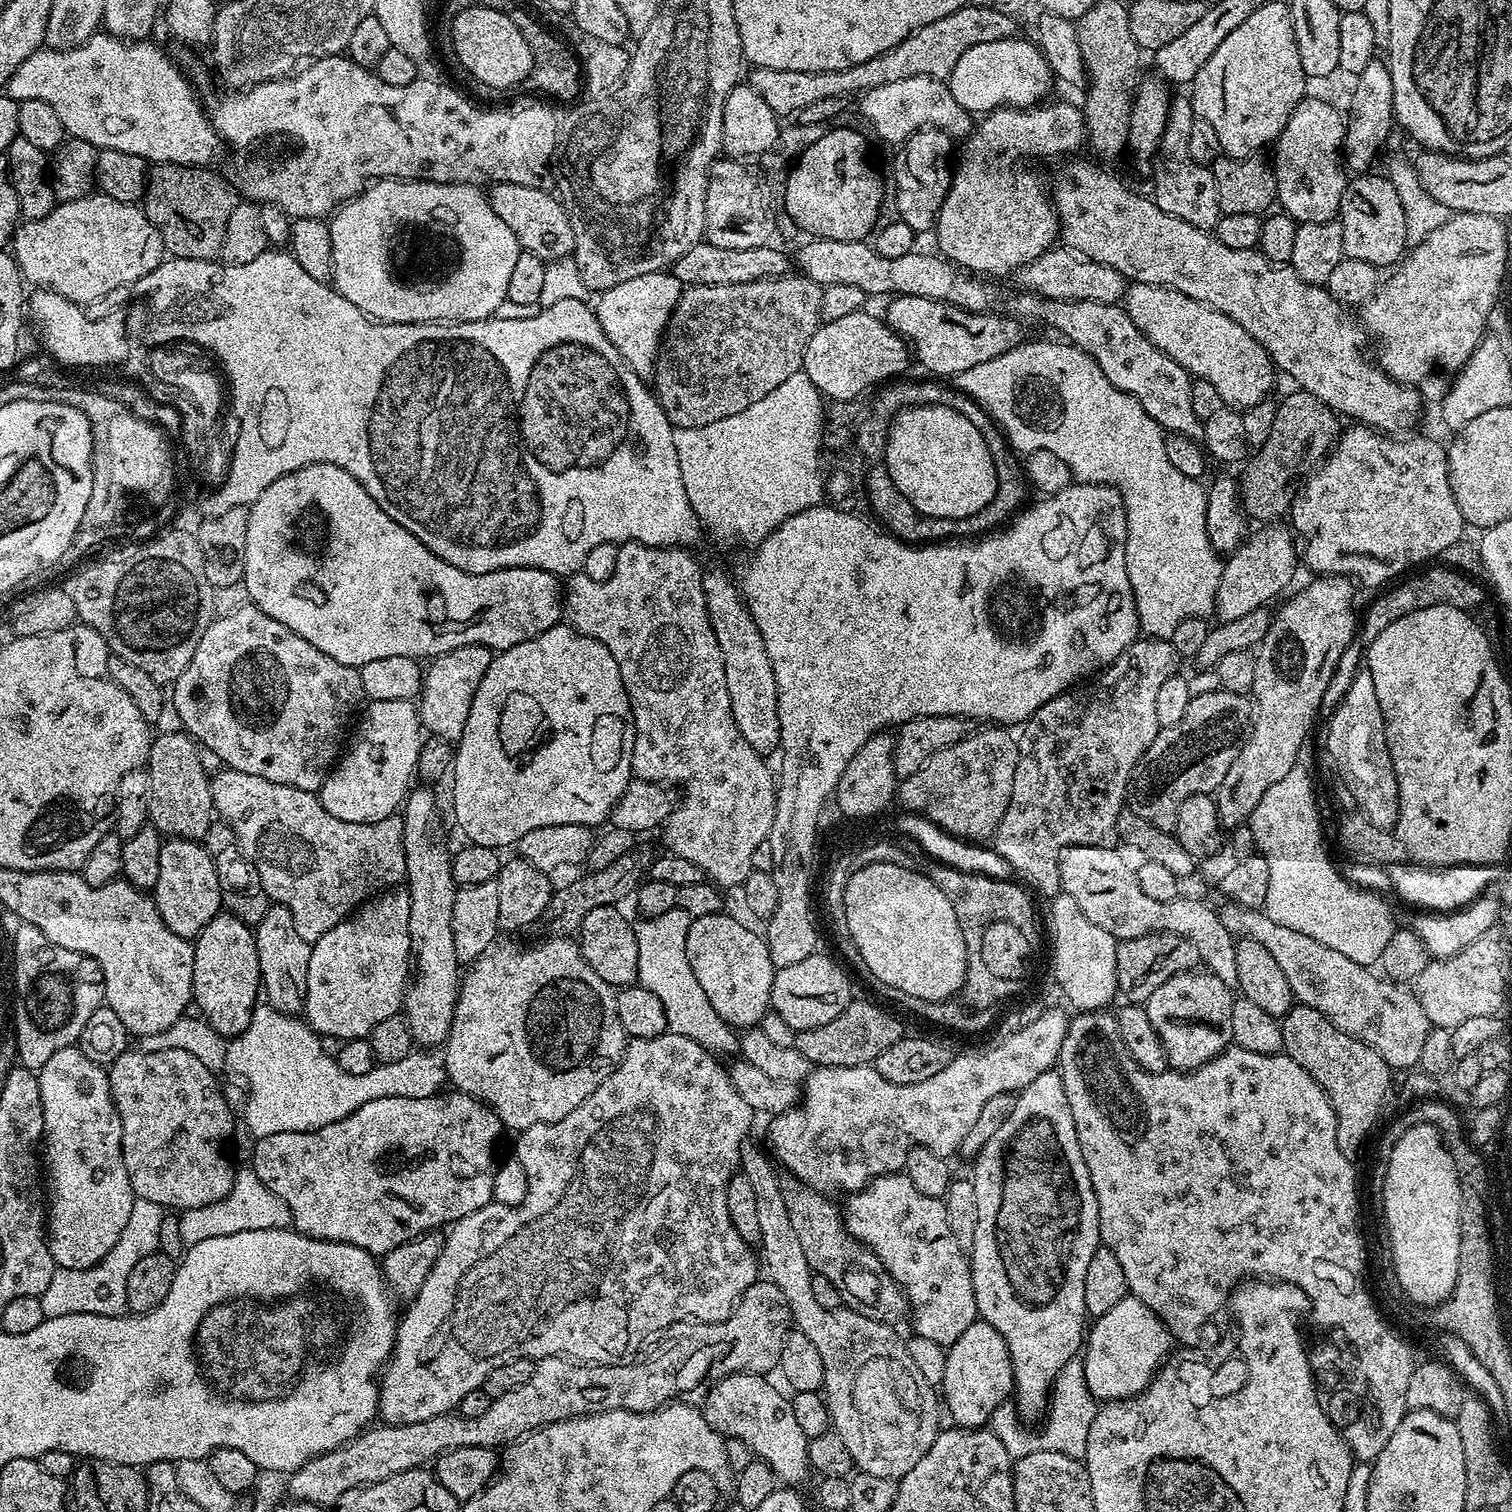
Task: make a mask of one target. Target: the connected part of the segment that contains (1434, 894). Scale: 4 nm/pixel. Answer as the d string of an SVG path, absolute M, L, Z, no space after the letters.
M1407 862L1408 864L1387 865L1387 887L1396 891L1396 896L1404 904L1412 908L1424 908L1428 914L1452 914L1459 908L1467 906L1471 900L1476 900L1488 887L1499 885L1506 872L1495 864L1455 864L1449 868L1429 868L1423 864Z

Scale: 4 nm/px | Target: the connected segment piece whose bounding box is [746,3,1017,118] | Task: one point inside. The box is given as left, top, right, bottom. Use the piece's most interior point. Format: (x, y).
(935, 49)

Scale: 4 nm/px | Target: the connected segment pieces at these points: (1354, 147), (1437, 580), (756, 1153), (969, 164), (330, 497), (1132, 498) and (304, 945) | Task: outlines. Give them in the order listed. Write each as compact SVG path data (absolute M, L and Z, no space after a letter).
M1377 58L1354 78L1356 89L1352 92L1352 101L1346 108L1344 126L1344 147L1342 163L1349 173L1364 174L1376 160L1380 151L1385 151L1384 143L1394 129L1396 111L1394 110L1394 82L1390 78L1390 70L1383 59Z
M1428 566L1423 570L1413 571L1407 578L1385 587L1379 593L1381 596L1369 606L1368 613L1365 616L1363 613L1362 623L1358 628L1359 639L1364 639L1363 643L1365 645L1372 644L1374 638L1378 638L1378 634L1382 634L1382 630L1386 630L1386 626L1390 626L1390 622L1398 622L1398 618L1402 618L1414 610L1426 610L1426 606L1442 606L1445 604L1446 606L1454 606L1463 612L1471 613L1475 613L1476 608L1483 606L1485 588L1483 583L1481 583L1482 585L1475 584L1468 577L1471 575L1455 568L1447 566L1432 567L1436 566Z
M752 1138L746 1139L741 1146L739 1171L743 1173L751 1185L754 1186L755 1209L758 1210L759 1229L761 1230L758 1243L758 1260L762 1265L763 1275L770 1282L774 1282L774 1286L778 1286L778 1290L782 1290L782 1295L786 1298L786 1306L790 1306L790 1314L792 1315L792 1323L795 1331L806 1334L806 1338L810 1338L810 1342L814 1342L814 1346L818 1346L818 1354L822 1357L822 1370L824 1371L822 1395L824 1401L828 1403L828 1409L832 1415L832 1428L838 1434L842 1434L842 1442L846 1442L846 1450L850 1450L850 1458L852 1459L853 1465L855 1465L859 1471L865 1472L866 1474L875 1474L877 1478L890 1478L891 1480L899 1481L901 1476L906 1475L913 1466L918 1463L918 1458L922 1458L926 1455L934 1442L934 1438L942 1430L942 1423L940 1424L942 1404L938 1399L937 1389L930 1382L926 1382L926 1378L922 1378L922 1373L919 1372L918 1366L914 1366L914 1358L910 1358L910 1350L908 1349L907 1343L905 1343L903 1339L900 1341L900 1336L896 1333L899 1331L897 1331L893 1325L874 1322L874 1318L866 1318L862 1314L858 1314L854 1310L843 1306L835 1308L834 1310L826 1310L815 1300L814 1286L812 1285L814 1273L812 1267L806 1262L806 1254L802 1250L802 1245L798 1243L798 1233L794 1230L794 1226L790 1226L790 1214L786 1210L784 1195L780 1190L781 1179L778 1176L776 1178L776 1172L774 1170L775 1165L766 1155L765 1149L763 1148L762 1150L758 1148L752 1140Z
M1064 100L1047 104L1041 102L1031 108L995 108L981 119L984 120L981 124L979 121L973 127L963 141L964 149L961 152L959 149L952 181L936 219L934 237L940 247L937 248L939 255L969 273L984 278L1011 277L1057 243L1060 221L1056 219L1046 184L1028 169L1027 160L1044 160L1047 156L1071 157L1079 153L1076 151L1080 147L1085 147L1086 133L1084 113L1077 105L1075 108Z
M311 464L305 468L294 470L278 482L270 482L266 490L248 508L248 525L246 526L246 566L242 583L248 591L248 599L257 608L262 609L274 622L282 622L294 634L306 638L310 646L322 650L322 654L330 654L334 662L342 662L351 668L360 669L366 662L375 662L377 658L394 658L395 656L414 656L417 658L435 658L450 650L458 650L458 646L482 646L491 648L493 653L504 652L510 646L518 646L518 642L532 640L538 634L550 630L562 620L562 580L552 572L537 568L503 568L486 574L474 574L458 570L458 566L450 566L442 558L438 558L414 534L410 534L346 470L329 464Z
M1040 340L1037 344L1028 343L1021 342L1006 354L1002 354L998 358L990 358L990 362L970 366L970 370L958 373L954 377L955 387L963 392L969 400L975 400L992 417L993 421L1002 429L1009 445L1017 453L1027 454L1034 450L1050 450L1050 454L1058 454L1058 458L1062 458L1062 462L1066 462L1066 466L1079 483L1109 484L1110 487L1118 489L1122 494L1122 502L1126 510L1126 530L1128 531L1124 547L1126 550L1126 574L1130 578L1136 613L1140 619L1141 633L1148 638L1171 640L1178 622L1186 622L1186 618L1194 618L1195 616L1207 617L1216 606L1216 591L1218 590L1218 582L1222 578L1224 565L1216 549L1212 547L1210 534L1206 530L1208 494L1205 485L1200 480L1186 478L1186 474L1182 474L1176 467L1170 466L1170 458L1166 458L1164 429L1161 428L1157 420L1150 418L1150 414L1146 414L1146 410L1142 410L1142 406L1134 397L1118 390L1118 386L1114 386L1114 382L1110 382L1110 378L1106 378L1106 374L1102 374L1098 362L1094 362L1094 358L1090 354L1086 354L1081 348L1075 348L1067 342L1051 344L1048 340Z
M281 904L268 907L266 914L262 914L262 920L255 924L254 931L263 999L271 1008L284 1012L287 1016L303 1013L312 945L298 935L298 930L294 930L294 918L290 918L290 912Z

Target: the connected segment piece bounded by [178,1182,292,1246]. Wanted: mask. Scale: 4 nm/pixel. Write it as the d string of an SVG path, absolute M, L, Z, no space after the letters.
M257 1182L250 1184L237 1183L218 1202L210 1206L185 1208L179 1213L181 1240L185 1246L206 1242L206 1238L222 1238L222 1234L242 1234L242 1230L274 1230L287 1228L292 1222L292 1209L286 1206L276 1192Z

